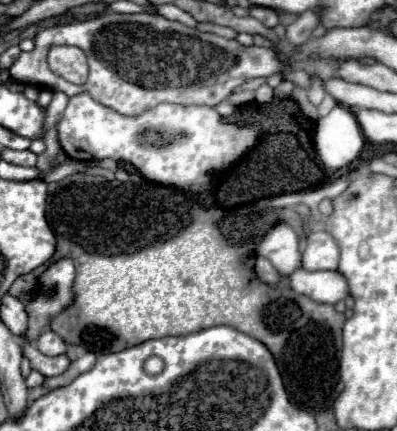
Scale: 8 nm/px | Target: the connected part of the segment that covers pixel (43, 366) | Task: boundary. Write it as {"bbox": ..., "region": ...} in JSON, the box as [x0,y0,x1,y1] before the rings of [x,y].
{"bbox":[22,346,70,378],"region":[[[22,346],[24,348],[24,356],[30,360],[30,366],[34,370],[38,370],[40,374],[44,374],[46,378],[48,376],[58,376],[62,372],[68,370],[70,366],[70,360],[66,354],[60,354],[60,356],[44,356],[40,354],[40,350],[36,350],[34,346]]]}

